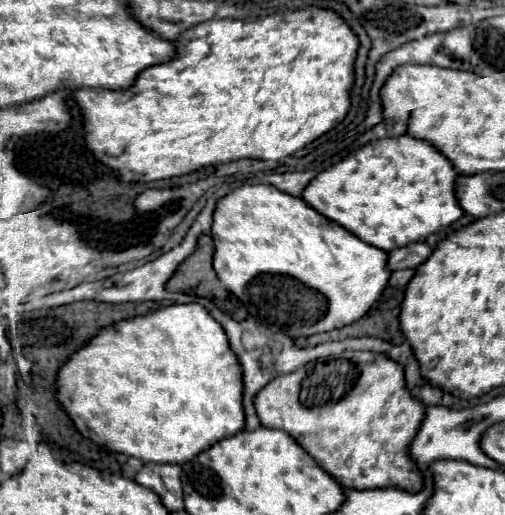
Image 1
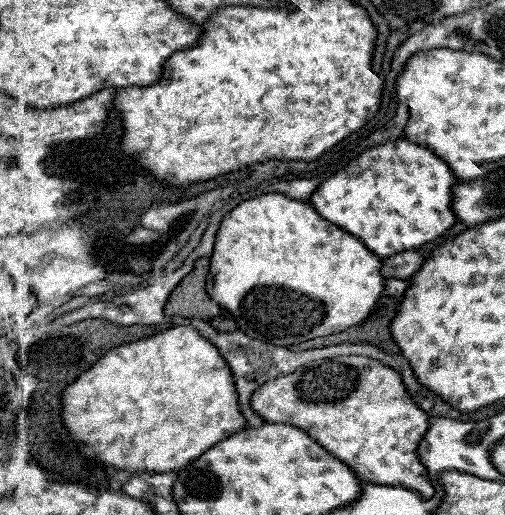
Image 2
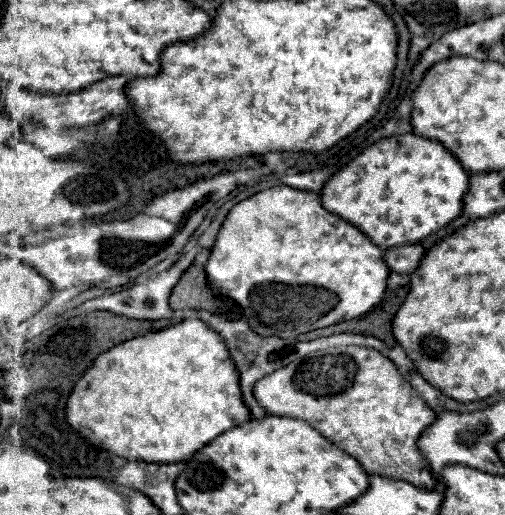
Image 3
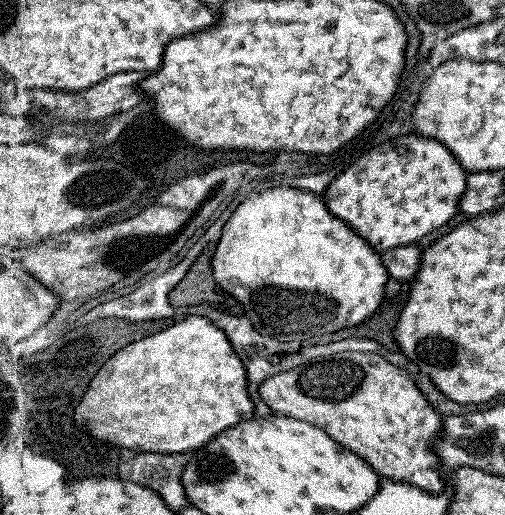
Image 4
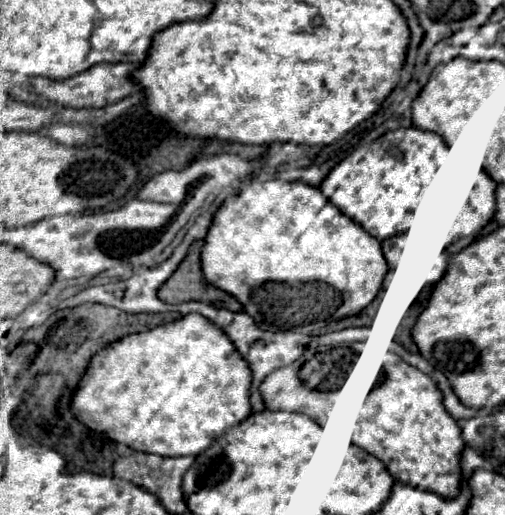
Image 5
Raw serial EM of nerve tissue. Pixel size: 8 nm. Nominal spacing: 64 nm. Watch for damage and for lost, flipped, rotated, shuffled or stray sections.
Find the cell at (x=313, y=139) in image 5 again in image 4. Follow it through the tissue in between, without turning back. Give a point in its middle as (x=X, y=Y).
(x=291, y=76)

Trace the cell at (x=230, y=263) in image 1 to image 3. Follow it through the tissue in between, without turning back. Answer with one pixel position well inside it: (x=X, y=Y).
(x=281, y=254)

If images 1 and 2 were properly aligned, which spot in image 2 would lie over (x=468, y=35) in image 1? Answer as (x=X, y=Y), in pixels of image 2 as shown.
(x=480, y=15)

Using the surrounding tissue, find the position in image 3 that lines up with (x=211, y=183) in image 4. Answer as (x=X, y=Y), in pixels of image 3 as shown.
(x=206, y=190)

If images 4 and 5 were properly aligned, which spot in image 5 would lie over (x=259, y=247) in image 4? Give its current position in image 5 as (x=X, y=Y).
(x=248, y=242)

